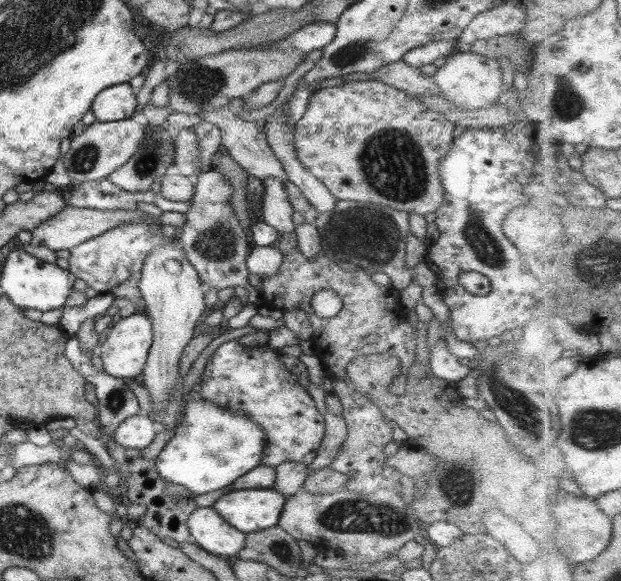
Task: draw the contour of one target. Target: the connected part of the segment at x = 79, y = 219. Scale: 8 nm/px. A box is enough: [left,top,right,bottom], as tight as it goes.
[27,205,151,252]

